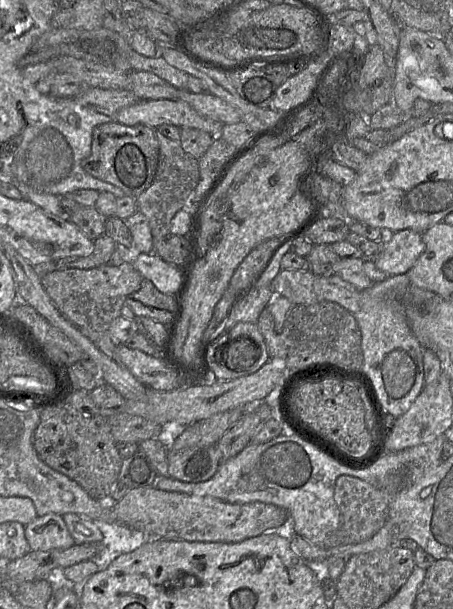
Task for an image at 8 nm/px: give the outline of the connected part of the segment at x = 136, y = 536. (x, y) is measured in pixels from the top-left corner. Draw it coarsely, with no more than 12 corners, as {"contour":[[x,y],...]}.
{"contour":[[93,520],[103,539],[92,560],[105,570],[151,539],[115,521]]}

